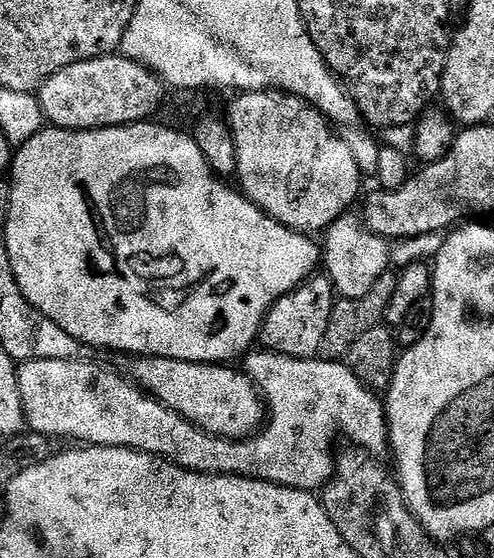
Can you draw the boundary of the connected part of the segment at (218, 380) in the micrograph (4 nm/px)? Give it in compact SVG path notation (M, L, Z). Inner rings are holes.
M260 352L261 354L250 353L249 363L245 370L253 377L255 385L261 389L261 394L265 397L265 402L269 405L269 423L258 432L254 438L245 438L248 434L253 434L261 426L261 421L265 418L265 410L261 407L261 398L257 395L257 390L253 387L253 382L245 374L240 374L237 370L229 370L225 364L206 364L203 362L184 362L174 358L156 358L147 356L146 358L137 356L132 359L133 378L149 394L154 394L161 402L156 402L153 398L148 398L137 386L132 386L121 374L116 374L113 370L108 370L105 366L96 366L93 362L86 360L33 360L32 362L20 363L17 367L17 379L19 380L19 396L23 400L23 412L25 413L25 425L32 433L46 434L51 439L62 440L61 438L74 438L74 443L88 444L90 446L122 446L128 450L138 450L144 454L153 454L156 458L164 458L166 462L173 462L177 466L182 466L185 470L193 470L197 474L228 474L230 478L254 478L260 482L273 482L277 486L290 486L293 490L307 490L317 492L324 487L325 483L333 476L335 469L335 449L333 441L342 434L345 438L350 438L354 447L368 452L373 456L386 453L389 444L389 424L385 420L384 401L372 389L365 385L364 381L357 378L352 373L348 365L341 360L322 360L316 358L292 358L272 352ZM189 422L194 422L197 426L202 426L209 434L218 434L221 438L212 438L209 434L204 434L197 426L192 426ZM225 438L245 438L242 442L228 442Z

